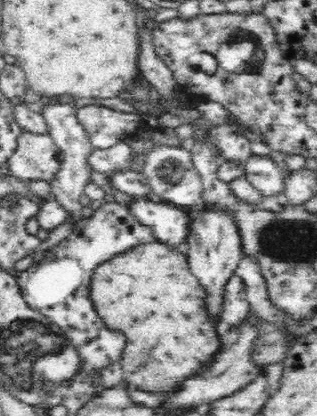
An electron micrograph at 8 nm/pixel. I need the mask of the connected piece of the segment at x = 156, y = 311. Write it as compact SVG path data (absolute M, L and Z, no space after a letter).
M155 240L155 242L149 244L139 244L139 246L131 248L129 252L121 252L121 256L113 256L111 262L101 264L101 268L97 268L97 272L93 274L93 304L97 304L97 312L105 320L105 324L109 324L109 328L119 328L127 336L127 348L123 350L123 358L121 358L120 365L122 366L123 379L127 380L132 388L139 388L145 392L159 395L166 395L177 391L181 384L189 379L189 376L201 374L205 370L205 364L211 362L213 356L215 356L215 352L221 348L219 334L217 334L215 324L213 324L213 320L211 320L211 316L207 312L207 306L205 306L205 290L201 288L201 284L197 282L197 278L189 272L187 256L159 240Z

